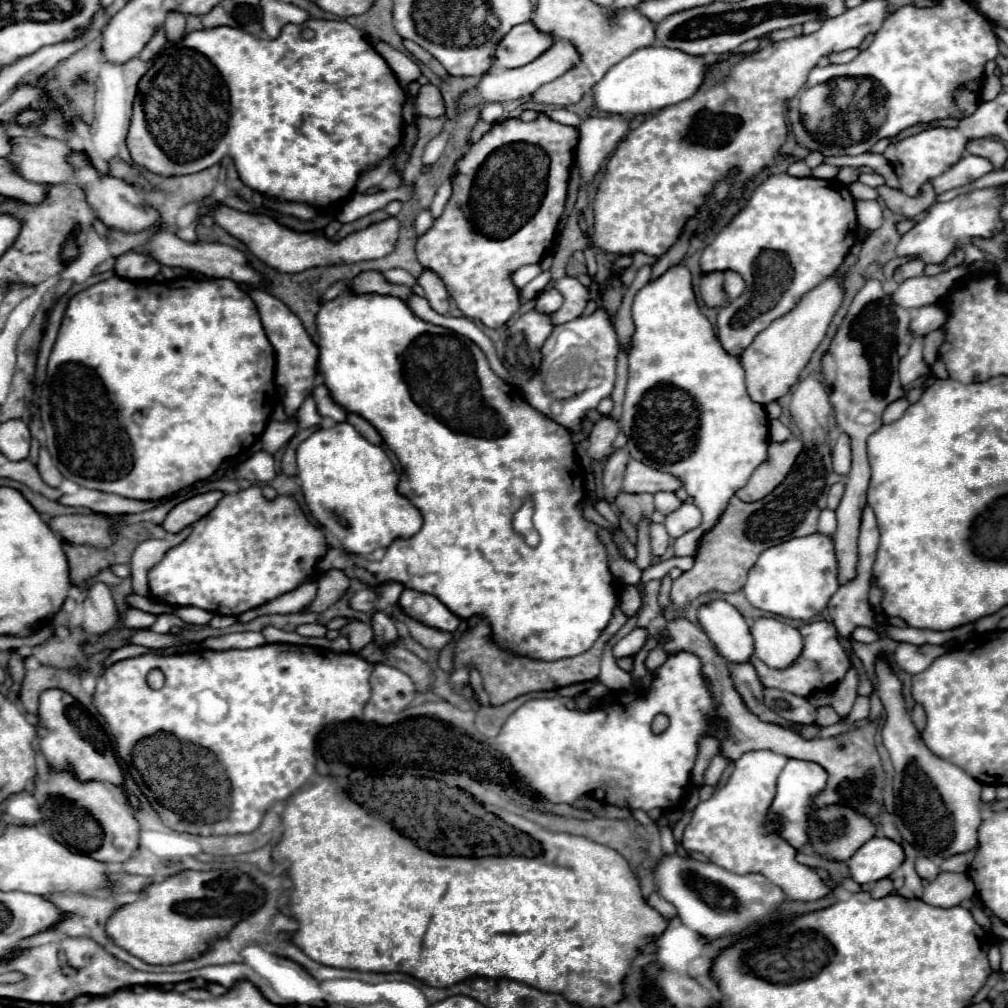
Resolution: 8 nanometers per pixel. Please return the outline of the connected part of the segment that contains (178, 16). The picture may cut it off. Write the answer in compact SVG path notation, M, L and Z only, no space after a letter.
M169 12L167 18L165 18L163 28L165 28L165 34L167 34L167 38L171 42L181 40L185 36L185 14L181 14L181 12Z

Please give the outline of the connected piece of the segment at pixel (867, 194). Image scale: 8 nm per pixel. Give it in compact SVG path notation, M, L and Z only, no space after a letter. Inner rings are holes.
M861 182L851 184L849 190L851 190L851 194L853 194L855 200L871 200L871 198L879 198L877 192L875 192L875 188L869 188L869 186L861 184Z

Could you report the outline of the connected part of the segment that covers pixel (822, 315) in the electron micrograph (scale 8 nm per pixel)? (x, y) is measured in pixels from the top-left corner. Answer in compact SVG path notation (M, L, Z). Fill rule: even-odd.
M829 276L829 280L823 280L817 284L817 288L801 296L801 300L785 316L777 318L763 332L759 332L751 346L745 348L741 354L741 364L747 372L747 392L755 402L767 406L771 400L777 400L789 392L789 388L797 382L799 372L807 366L811 354L821 344L833 314L843 302L843 296L843 276Z

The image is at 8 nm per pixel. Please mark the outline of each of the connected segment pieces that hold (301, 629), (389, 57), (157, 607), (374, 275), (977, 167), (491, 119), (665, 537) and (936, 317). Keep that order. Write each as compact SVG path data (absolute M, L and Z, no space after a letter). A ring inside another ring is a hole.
M303 624L303 626L297 626L295 632L299 636L315 636L315 638L319 638L319 636L325 636L327 628L321 626L321 624Z
M377 40L373 42L375 50L387 60L387 64L391 66L391 70L395 72L399 84L403 86L403 90L407 90L407 84L417 80L421 76L421 70L419 70L419 64L415 60L411 60L407 54L399 52L399 50L393 50L391 46L387 46L385 42Z
M129 594L125 598L125 602L129 606L133 606L133 608L143 610L143 612L173 612L175 610L173 606L167 606L167 604L161 604L161 602L153 602L153 600L149 600L145 596L139 596L139 594Z
M363 272L359 274L357 278L351 280L351 290L361 294L361 292L377 292L377 294L393 294L393 296L399 296L401 300L405 300L409 294L419 294L423 296L423 288L421 286L413 286L413 288L407 288L407 286L395 286L395 284L389 284L381 272Z
M965 154L955 166L951 166L947 172L943 172L935 180L931 180L931 184L937 194L943 194L951 188L959 188L963 184L969 184L969 182L989 174L991 170L993 170L993 166L989 164L989 160L985 160L981 156Z
M485 104L485 108L481 108L479 118L489 124L495 124L495 122L503 120L503 106L501 104Z
M649 524L649 538L651 538L651 554L661 556L667 546L671 544L671 536L667 534L663 524Z
M929 304L929 306L919 308L917 318L913 318L911 324L909 324L909 330L911 330L911 334L913 334L915 338L917 338L917 336L927 336L929 332L941 328L943 322L945 322L945 318L947 318L947 312L945 312L943 306L939 306L939 304Z

